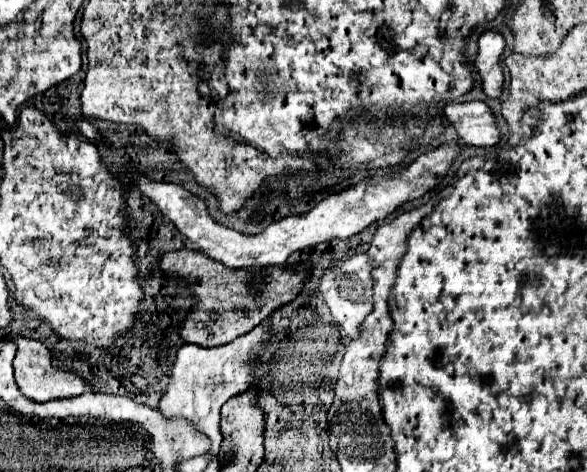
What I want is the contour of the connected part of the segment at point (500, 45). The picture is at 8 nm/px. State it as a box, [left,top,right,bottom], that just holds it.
[473,30,505,98]

